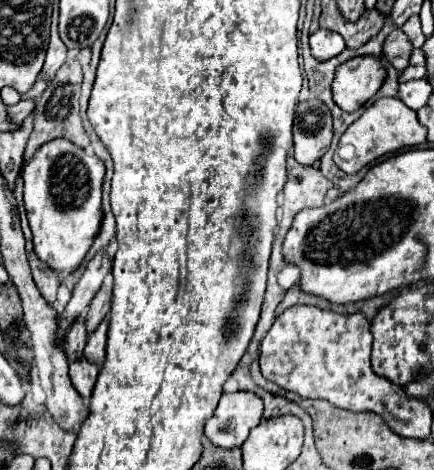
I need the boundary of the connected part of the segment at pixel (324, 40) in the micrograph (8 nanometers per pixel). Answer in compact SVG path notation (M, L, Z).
M318 30L310 36L310 50L312 50L312 56L320 62L324 60L330 60L334 56L338 56L342 50L346 48L344 40L340 34L336 32L330 32L330 30Z

